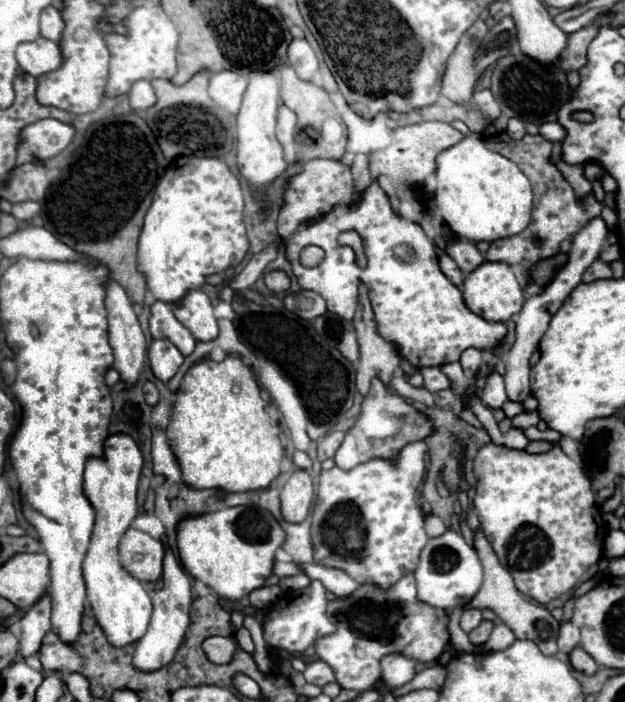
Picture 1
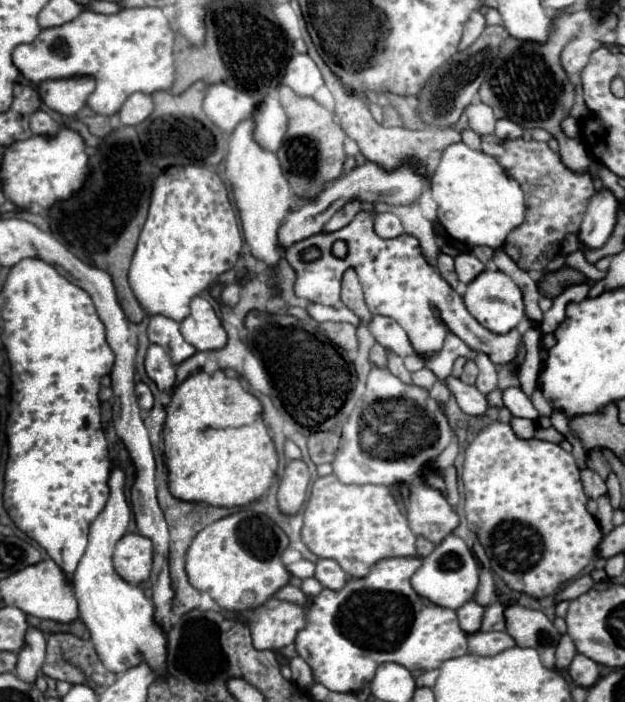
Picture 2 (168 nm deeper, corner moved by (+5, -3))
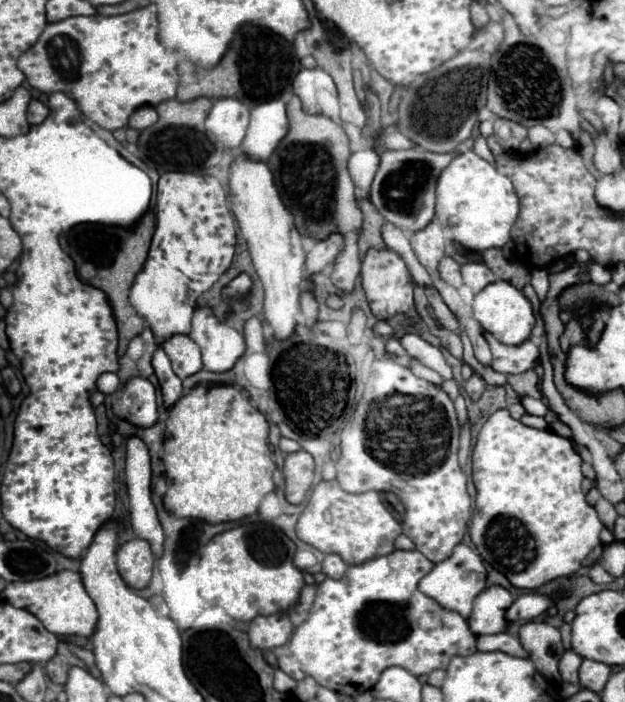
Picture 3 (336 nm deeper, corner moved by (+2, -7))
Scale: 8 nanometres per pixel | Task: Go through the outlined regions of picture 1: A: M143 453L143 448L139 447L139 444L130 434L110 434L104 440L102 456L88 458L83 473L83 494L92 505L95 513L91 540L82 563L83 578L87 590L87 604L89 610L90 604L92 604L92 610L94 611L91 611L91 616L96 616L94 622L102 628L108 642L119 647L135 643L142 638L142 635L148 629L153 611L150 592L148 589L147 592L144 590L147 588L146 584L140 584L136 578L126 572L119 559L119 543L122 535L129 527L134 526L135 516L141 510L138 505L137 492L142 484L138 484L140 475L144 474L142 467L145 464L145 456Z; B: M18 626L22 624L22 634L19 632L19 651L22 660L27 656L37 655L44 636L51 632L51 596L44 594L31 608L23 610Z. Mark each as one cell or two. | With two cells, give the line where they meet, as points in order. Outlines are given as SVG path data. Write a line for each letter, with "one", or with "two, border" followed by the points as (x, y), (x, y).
A: one
B: one

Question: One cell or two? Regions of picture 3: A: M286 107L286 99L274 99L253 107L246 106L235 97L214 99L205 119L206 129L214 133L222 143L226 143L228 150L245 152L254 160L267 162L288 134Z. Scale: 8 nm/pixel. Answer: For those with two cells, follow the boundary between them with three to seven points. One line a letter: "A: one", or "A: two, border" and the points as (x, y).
A: two, border (250, 107), (249, 121), (238, 150)

